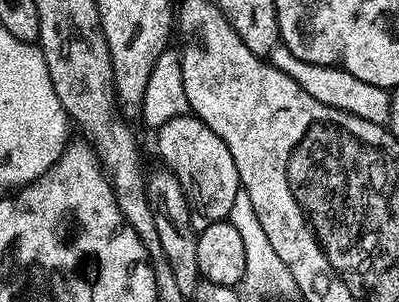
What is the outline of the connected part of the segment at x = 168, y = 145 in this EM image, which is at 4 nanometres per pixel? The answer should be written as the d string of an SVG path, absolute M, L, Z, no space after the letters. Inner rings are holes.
M193 114L178 115L164 126L157 128L158 151L167 168L173 171L184 189L193 218L206 223L217 223L225 220L233 212L234 202L240 190L236 161L228 153L228 145L204 125Z

